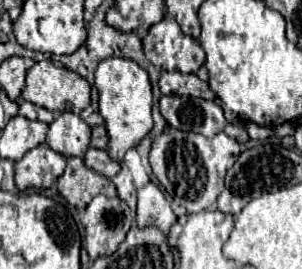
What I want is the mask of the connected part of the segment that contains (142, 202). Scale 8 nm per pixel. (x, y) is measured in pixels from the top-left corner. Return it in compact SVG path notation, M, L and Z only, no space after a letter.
M146 184L144 188L138 190L138 226L154 226L162 230L164 234L170 234L170 226L176 224L176 214L172 212L168 200L160 192L156 184Z

